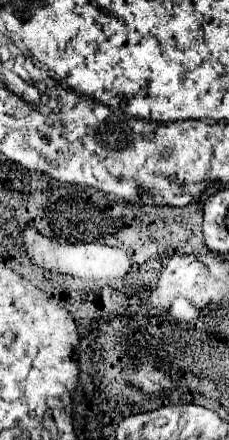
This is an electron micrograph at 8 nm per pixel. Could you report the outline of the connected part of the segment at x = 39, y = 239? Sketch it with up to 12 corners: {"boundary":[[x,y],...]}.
{"boundary":[[27,226],[33,264],[91,282],[123,278],[127,252],[103,244],[59,244]]}

